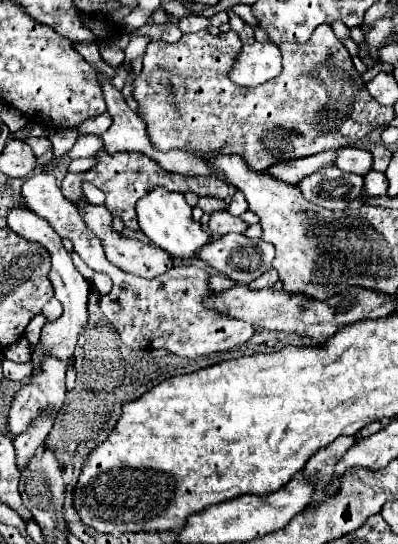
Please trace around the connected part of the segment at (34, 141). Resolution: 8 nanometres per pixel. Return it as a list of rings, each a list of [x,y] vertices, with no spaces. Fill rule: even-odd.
[[[29,136],[25,138],[25,142],[35,150],[35,156],[41,156],[43,152],[47,152],[51,148],[51,142],[47,138],[35,138],[35,136]]]

